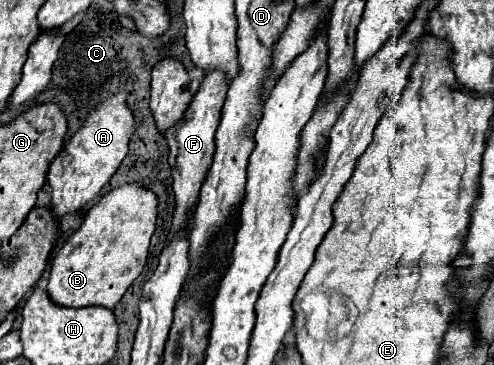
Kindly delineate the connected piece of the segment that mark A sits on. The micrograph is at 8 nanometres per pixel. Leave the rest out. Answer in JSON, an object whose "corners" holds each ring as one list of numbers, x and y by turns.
{"corners":[[112,94,108,100,94,106,84,120,82,128,70,138,70,142,54,158,48,170,48,184,52,194,52,210,56,218,82,210,90,200,98,196,104,184,118,170,120,162,128,154,130,136,134,134,134,116,126,106,126,94]]}

